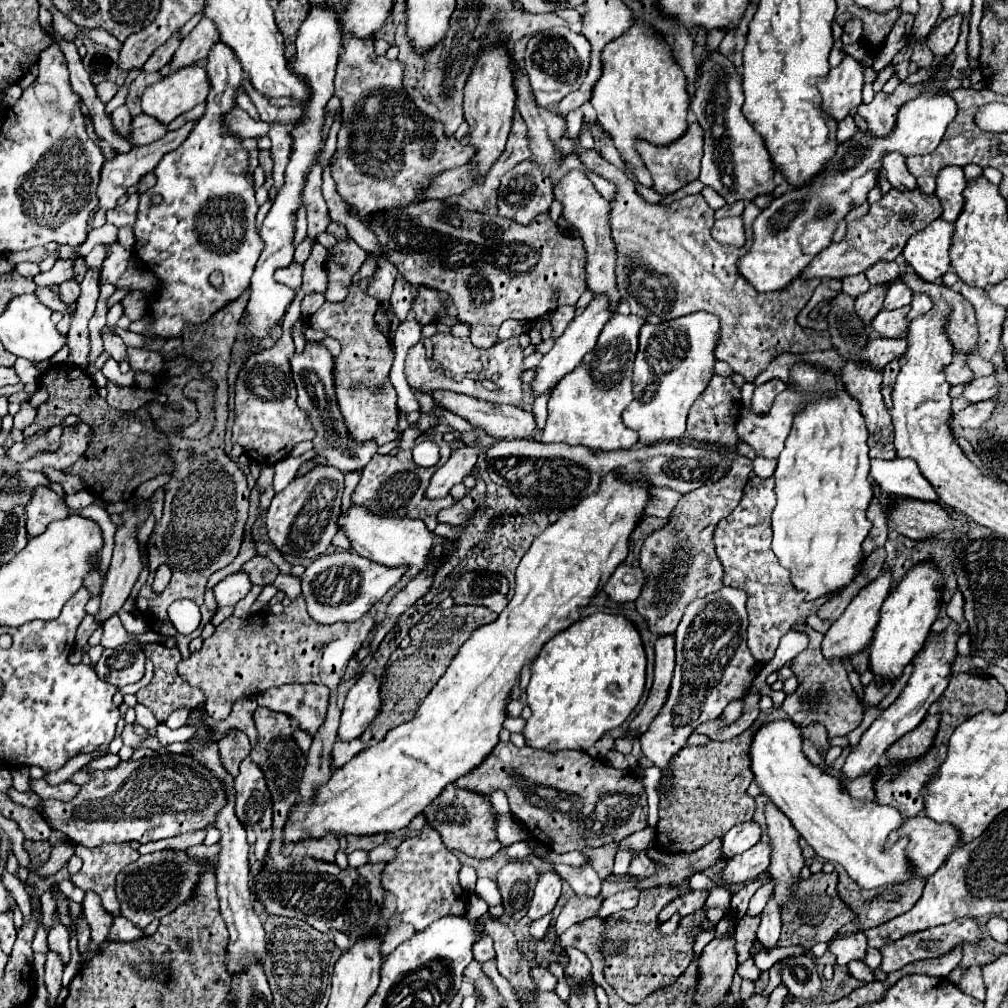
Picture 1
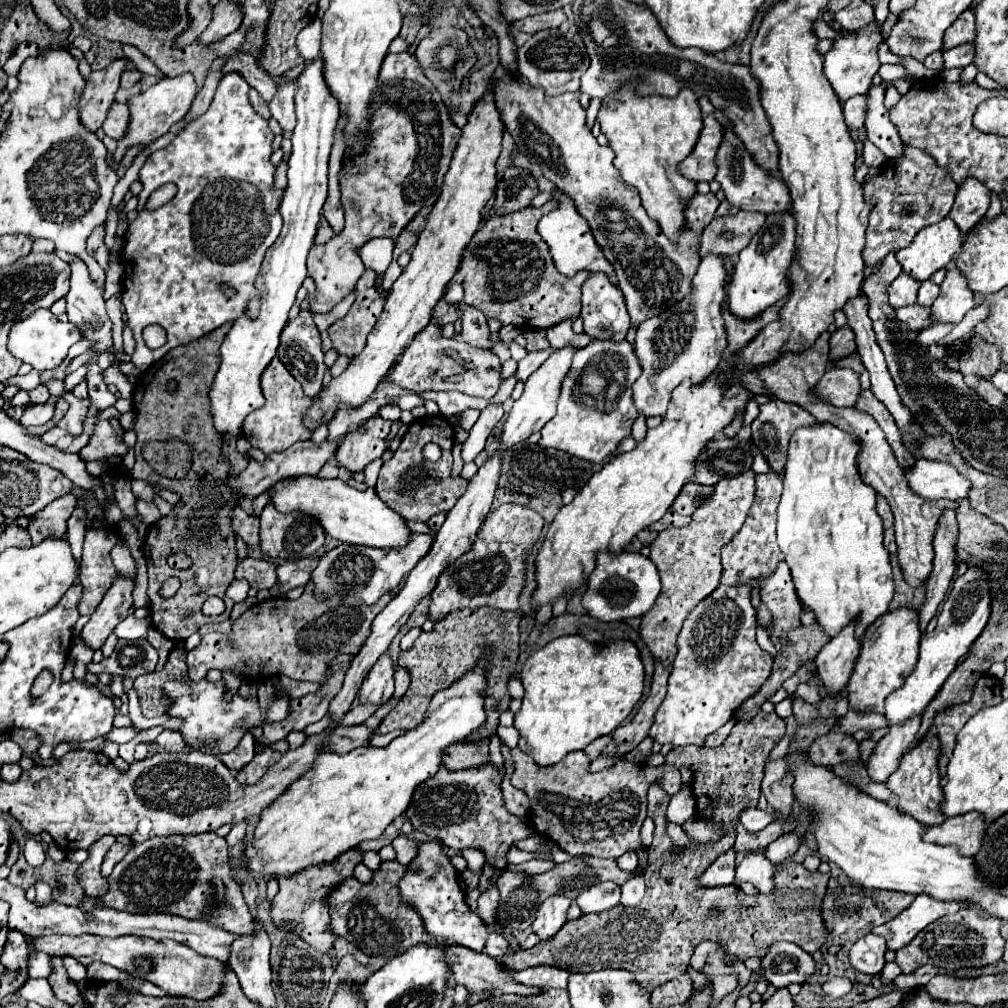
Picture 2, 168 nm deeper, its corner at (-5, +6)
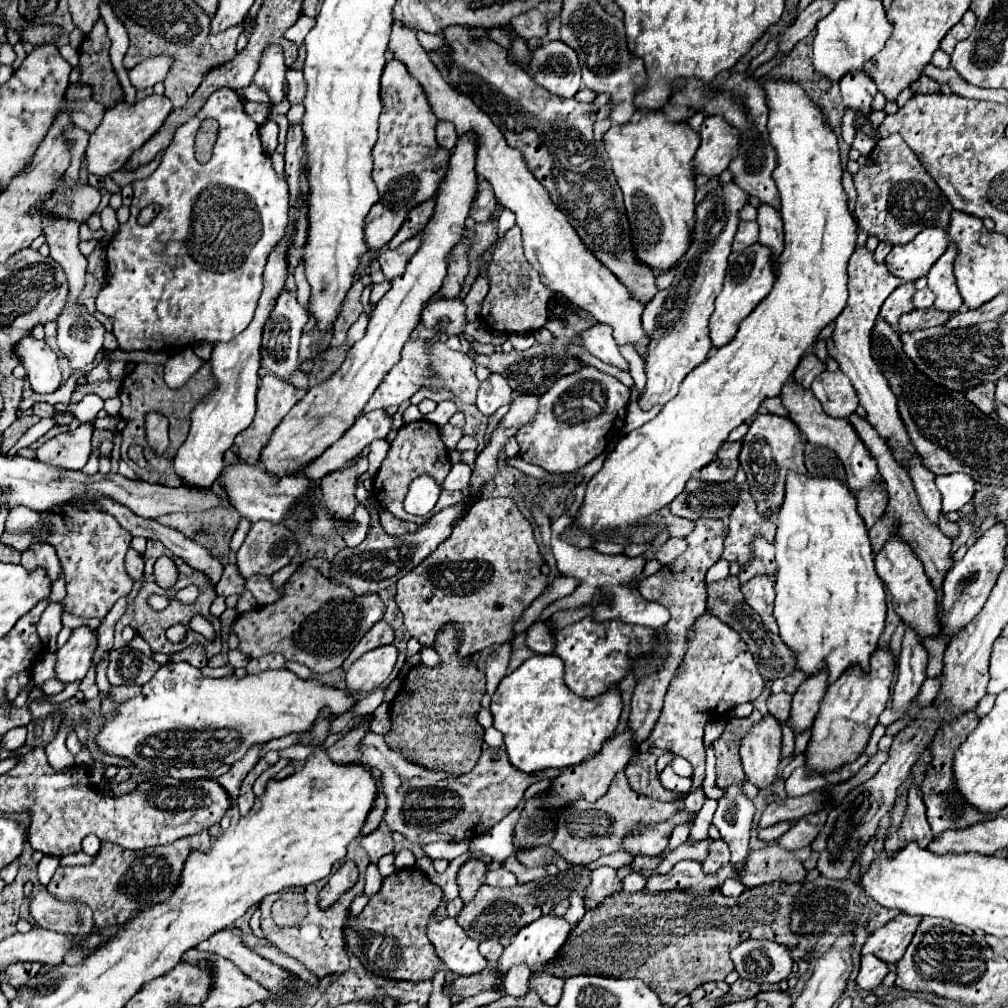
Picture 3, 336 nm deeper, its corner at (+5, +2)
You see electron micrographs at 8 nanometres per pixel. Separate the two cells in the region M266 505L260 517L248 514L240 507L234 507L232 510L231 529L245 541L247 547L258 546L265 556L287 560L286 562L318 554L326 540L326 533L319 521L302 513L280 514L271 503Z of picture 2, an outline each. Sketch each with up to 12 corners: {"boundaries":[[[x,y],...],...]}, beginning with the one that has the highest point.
{"boundaries":[[[302,513],[260,514],[259,548],[286,562],[318,554],[326,533]],[[234,507],[233,533],[247,547],[259,546],[259,517]]]}

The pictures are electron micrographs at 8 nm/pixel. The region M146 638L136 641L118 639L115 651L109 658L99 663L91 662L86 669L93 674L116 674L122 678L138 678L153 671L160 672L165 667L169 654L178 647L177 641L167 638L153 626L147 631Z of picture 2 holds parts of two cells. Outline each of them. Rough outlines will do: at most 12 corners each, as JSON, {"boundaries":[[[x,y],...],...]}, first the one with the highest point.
{"boundaries":[[[153,626],[146,639],[157,650],[155,672],[165,667],[169,654],[178,647]],[[146,638],[118,639],[115,651],[86,669],[138,678],[152,674],[157,650]]]}

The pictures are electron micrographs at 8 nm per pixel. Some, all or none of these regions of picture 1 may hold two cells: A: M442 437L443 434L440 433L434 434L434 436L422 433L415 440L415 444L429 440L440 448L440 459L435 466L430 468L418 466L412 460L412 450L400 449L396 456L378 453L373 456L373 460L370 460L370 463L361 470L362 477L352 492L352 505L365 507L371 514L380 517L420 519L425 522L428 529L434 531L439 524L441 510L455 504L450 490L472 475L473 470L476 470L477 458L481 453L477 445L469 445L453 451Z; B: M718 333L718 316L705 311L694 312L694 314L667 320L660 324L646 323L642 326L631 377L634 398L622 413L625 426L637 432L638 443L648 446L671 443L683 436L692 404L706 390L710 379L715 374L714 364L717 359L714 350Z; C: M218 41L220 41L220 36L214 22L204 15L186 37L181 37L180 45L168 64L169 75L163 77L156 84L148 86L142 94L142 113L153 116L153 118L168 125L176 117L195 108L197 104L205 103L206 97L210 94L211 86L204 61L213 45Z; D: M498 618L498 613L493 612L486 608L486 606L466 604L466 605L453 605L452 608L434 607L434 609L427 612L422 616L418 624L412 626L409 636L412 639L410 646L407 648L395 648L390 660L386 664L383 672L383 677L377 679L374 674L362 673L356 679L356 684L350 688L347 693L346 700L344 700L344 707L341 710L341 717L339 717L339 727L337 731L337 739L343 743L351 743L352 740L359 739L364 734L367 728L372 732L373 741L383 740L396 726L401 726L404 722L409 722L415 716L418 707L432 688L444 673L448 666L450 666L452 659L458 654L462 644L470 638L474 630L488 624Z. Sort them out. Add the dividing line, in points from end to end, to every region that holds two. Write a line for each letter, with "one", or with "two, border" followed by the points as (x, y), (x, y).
A: two, border (453, 451), (447, 460), (432, 474), (424, 493), (429, 499), (449, 495)
B: one
C: two, border (203, 62), (196, 61), (170, 72)
D: two, border (379, 679), (380, 707), (369, 723), (369, 727)

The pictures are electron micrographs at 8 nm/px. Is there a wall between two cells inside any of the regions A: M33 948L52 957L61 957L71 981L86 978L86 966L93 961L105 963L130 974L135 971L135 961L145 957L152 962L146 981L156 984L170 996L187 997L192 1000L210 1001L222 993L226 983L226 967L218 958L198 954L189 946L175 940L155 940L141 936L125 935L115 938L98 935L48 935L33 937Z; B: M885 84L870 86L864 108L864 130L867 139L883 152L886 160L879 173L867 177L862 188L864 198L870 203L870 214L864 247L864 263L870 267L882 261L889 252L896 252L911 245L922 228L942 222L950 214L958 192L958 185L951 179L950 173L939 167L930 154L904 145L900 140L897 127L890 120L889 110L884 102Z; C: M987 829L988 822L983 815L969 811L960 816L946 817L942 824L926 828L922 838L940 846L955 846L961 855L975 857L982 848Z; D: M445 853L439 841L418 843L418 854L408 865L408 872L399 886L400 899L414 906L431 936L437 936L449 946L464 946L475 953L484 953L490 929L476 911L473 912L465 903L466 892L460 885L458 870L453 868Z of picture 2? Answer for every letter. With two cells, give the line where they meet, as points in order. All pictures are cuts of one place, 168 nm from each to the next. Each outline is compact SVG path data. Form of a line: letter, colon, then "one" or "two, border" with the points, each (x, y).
A: two, border (62, 959), (65, 956), (72, 956), (85, 967)
B: two, border (904, 145), (903, 151), (898, 157), (886, 159)
C: one
D: one

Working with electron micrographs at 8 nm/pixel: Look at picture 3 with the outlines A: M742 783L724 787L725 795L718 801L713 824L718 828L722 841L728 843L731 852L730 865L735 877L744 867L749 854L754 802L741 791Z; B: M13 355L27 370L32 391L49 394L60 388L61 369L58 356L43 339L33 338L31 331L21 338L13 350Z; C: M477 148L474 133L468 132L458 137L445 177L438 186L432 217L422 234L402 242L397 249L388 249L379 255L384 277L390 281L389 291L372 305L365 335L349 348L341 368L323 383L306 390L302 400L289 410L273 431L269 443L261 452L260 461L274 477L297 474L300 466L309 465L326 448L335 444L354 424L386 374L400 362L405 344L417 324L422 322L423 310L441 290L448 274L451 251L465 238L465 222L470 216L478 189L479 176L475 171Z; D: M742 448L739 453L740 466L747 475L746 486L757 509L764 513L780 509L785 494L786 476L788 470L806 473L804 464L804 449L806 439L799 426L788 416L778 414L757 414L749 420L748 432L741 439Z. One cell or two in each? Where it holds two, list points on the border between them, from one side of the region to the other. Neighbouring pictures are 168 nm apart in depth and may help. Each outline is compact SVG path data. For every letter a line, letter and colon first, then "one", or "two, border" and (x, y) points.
A: one
B: one
C: two, border (420, 235), (419, 245), (404, 269), (399, 275), (389, 280)
D: one

